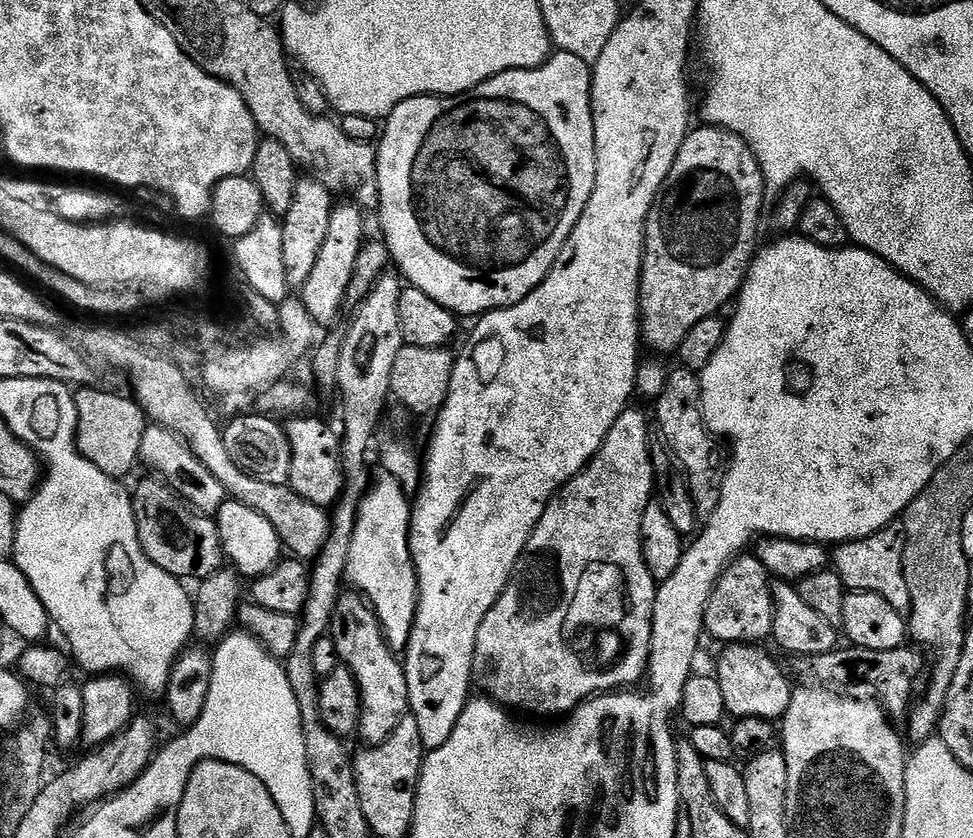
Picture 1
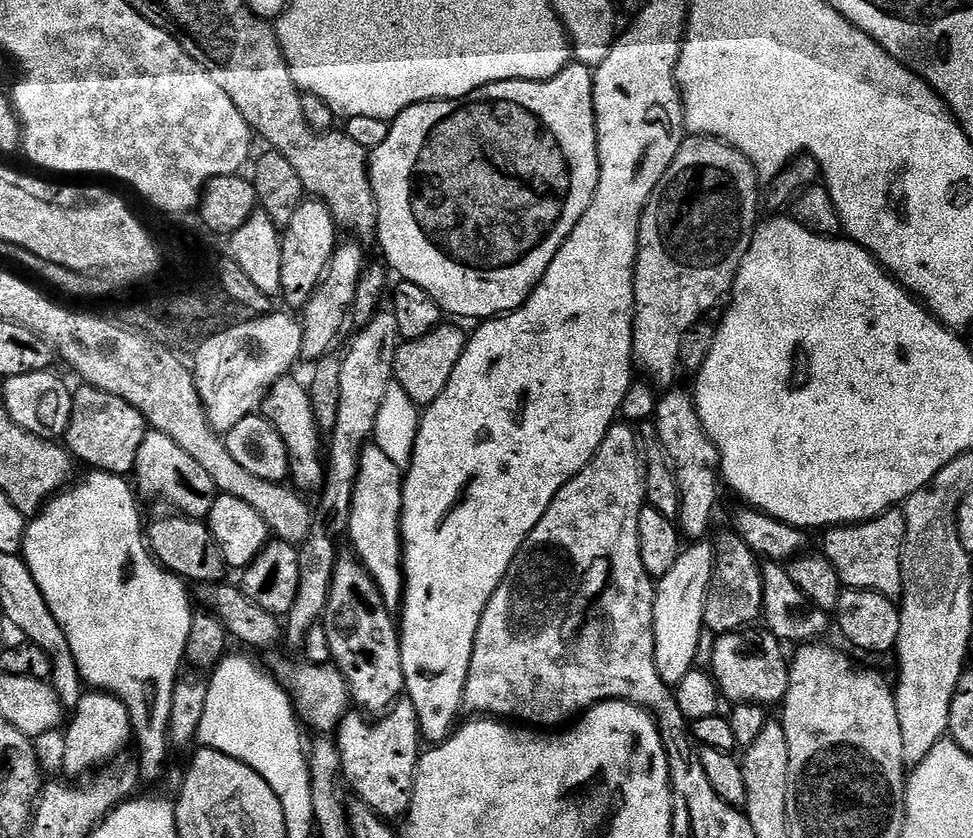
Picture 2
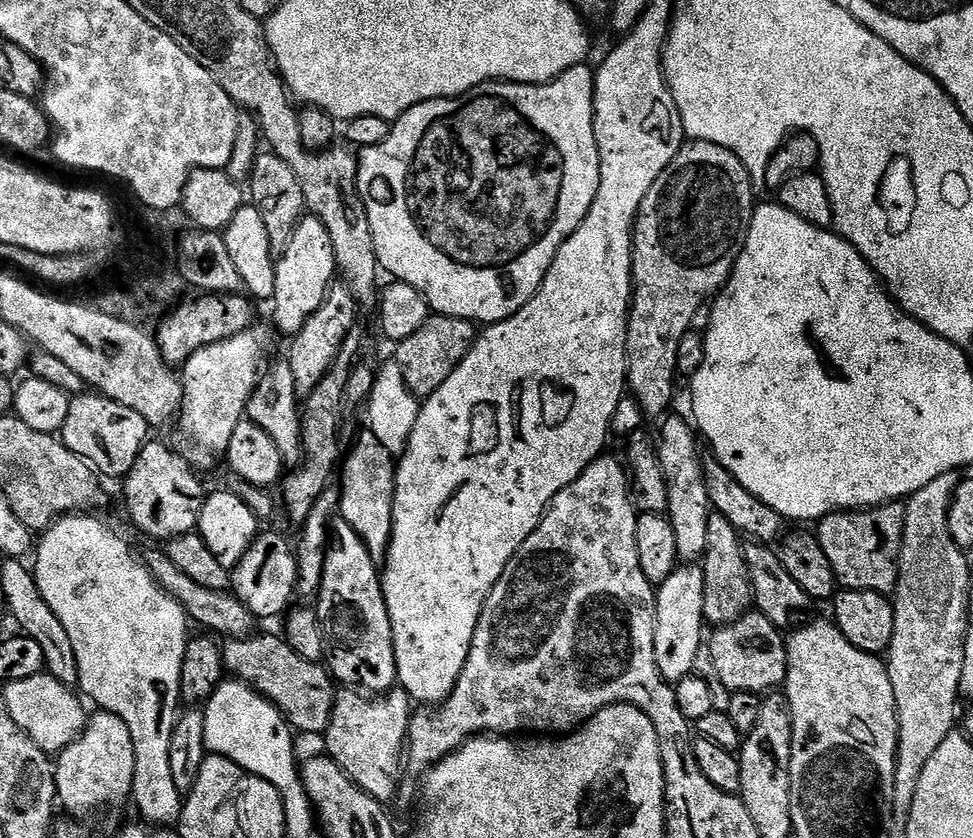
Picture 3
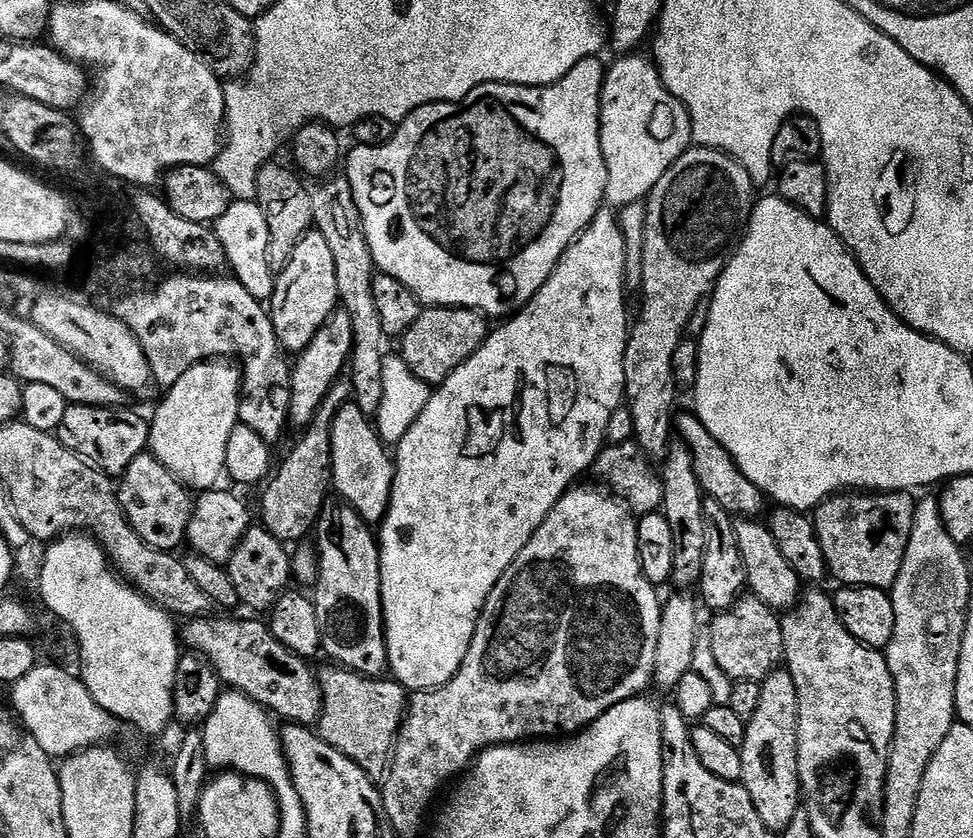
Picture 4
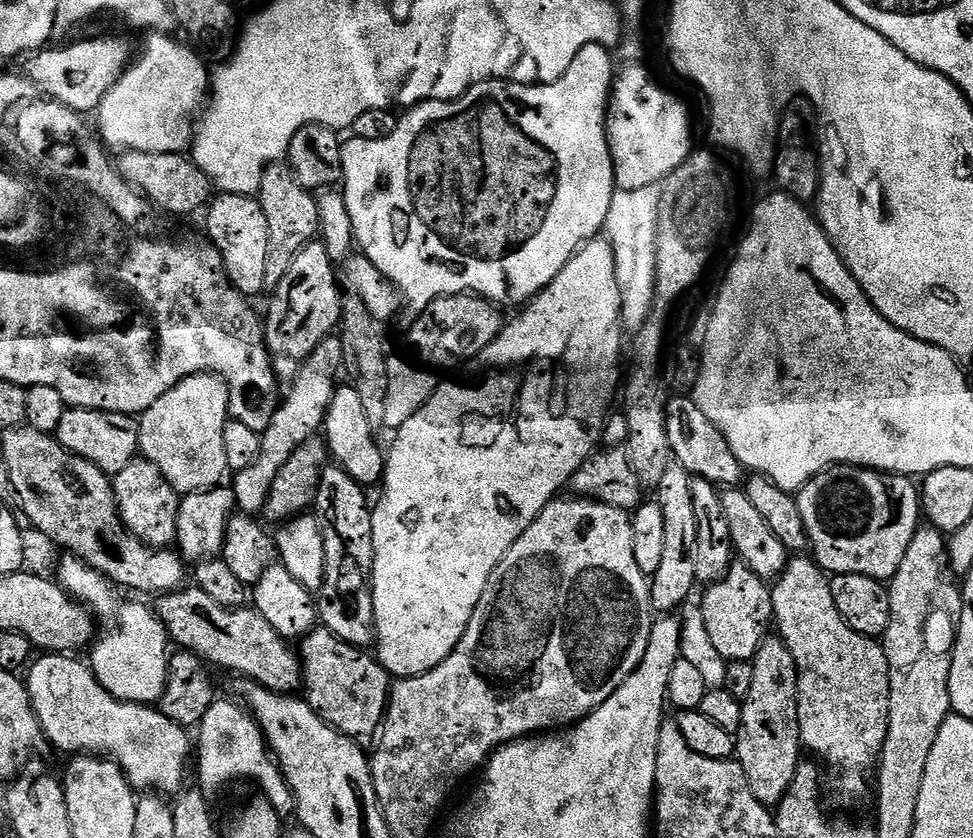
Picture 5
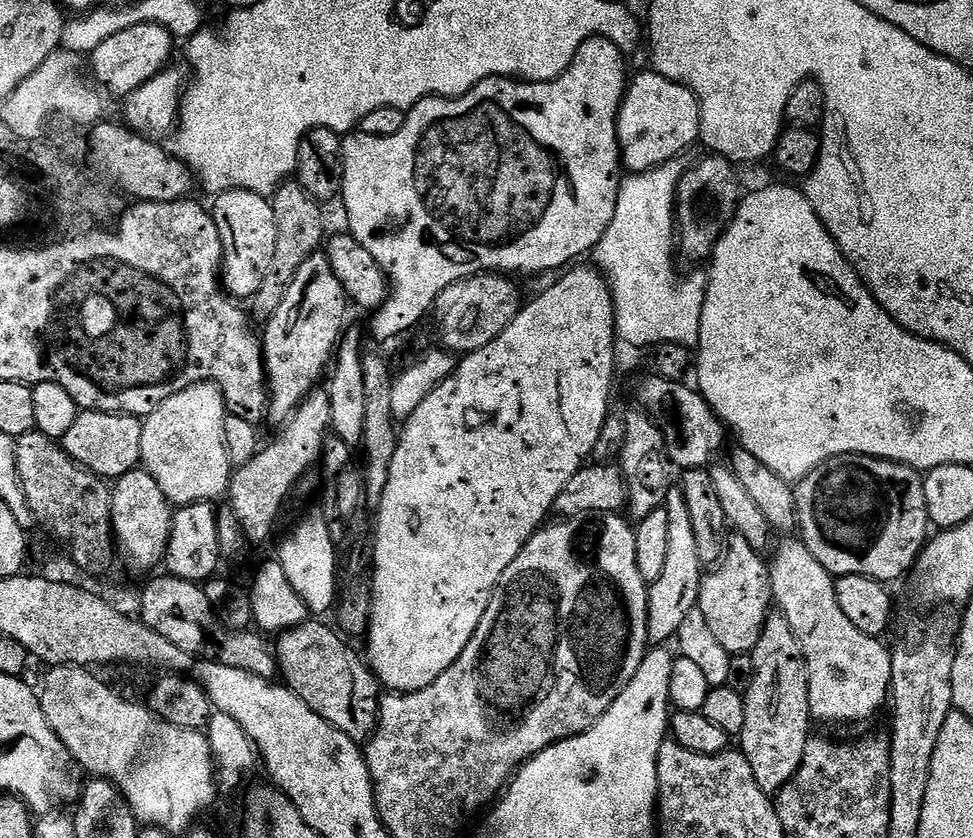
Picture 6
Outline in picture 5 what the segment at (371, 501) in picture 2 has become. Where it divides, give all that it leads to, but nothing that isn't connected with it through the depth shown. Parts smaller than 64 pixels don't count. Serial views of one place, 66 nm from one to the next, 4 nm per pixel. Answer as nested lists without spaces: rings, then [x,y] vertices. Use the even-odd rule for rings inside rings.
[[[351,386],[337,387],[334,398],[330,402],[330,410],[324,419],[322,436],[327,443],[331,459],[350,478],[356,480],[361,486],[381,483],[386,456],[382,448],[380,452],[375,438],[372,437],[375,436],[374,429],[370,426],[370,422],[366,422],[366,409],[362,406],[362,398],[358,398],[356,388]]]

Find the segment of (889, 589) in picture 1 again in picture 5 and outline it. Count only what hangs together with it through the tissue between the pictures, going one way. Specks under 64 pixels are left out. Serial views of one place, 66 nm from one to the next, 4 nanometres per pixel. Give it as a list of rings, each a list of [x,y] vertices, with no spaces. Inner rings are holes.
[[[875,470],[845,472],[848,472],[845,476],[829,484],[810,484],[799,495],[802,522],[806,522],[811,553],[825,573],[832,576],[858,574],[881,582],[891,581],[898,574],[917,530],[922,527],[921,489],[915,479],[907,476],[893,476]]]

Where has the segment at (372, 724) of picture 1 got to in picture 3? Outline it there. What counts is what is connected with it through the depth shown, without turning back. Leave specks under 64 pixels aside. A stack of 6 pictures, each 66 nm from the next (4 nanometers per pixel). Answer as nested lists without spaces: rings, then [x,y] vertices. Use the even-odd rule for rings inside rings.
[[[335,517],[328,537],[326,568],[322,570],[320,590],[314,597],[324,643],[323,663],[333,681],[365,694],[391,692],[398,684],[394,634],[384,585],[377,572],[377,565],[362,538],[358,538],[357,532],[345,519]]]

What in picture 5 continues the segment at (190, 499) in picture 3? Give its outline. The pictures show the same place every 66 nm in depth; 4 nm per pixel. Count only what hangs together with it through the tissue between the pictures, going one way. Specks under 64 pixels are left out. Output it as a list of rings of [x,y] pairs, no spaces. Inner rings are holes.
[[[137,458],[112,480],[116,505],[124,527],[152,550],[175,545],[181,497],[148,460]]]

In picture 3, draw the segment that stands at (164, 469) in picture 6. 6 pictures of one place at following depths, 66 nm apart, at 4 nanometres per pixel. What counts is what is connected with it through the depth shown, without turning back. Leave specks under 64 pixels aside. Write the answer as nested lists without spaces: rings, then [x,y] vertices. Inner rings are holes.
[[[256,326],[198,350],[182,365],[184,400],[180,404],[178,424],[184,427],[185,438],[196,447],[196,453],[190,456],[193,465],[208,468],[216,456],[227,453],[234,426],[245,419],[248,399],[260,383],[260,363],[267,356],[268,332]]]

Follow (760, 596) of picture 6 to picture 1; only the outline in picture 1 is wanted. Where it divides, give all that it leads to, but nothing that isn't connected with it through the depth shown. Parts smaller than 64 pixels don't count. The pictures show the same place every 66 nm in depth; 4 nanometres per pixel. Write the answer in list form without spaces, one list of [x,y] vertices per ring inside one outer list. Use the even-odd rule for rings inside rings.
[[[730,644],[723,651],[714,675],[718,686],[722,686],[727,715],[736,720],[758,718],[769,722],[783,721],[786,710],[790,710],[794,684],[780,673],[780,668],[772,661],[771,654],[764,646],[755,644]]]

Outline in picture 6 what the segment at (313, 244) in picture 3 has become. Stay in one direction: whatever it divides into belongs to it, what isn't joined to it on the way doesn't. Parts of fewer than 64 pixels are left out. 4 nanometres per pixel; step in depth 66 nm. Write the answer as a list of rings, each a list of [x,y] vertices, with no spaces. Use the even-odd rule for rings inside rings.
[[[317,254],[306,258],[302,266],[298,266],[298,274],[286,286],[286,294],[282,302],[278,302],[278,310],[263,325],[262,331],[262,365],[268,386],[267,419],[287,421],[303,400],[317,387],[319,380],[325,375],[330,361],[342,339],[340,331],[344,328],[345,294],[339,282],[332,274],[332,267],[328,264],[328,257]]]

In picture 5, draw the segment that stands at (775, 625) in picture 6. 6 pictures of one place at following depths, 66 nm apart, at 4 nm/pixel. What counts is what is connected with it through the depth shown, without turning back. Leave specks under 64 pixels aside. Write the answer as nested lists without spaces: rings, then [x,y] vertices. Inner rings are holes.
[[[779,638],[765,641],[763,647],[760,648],[754,658],[754,665],[755,664],[756,669],[750,672],[750,689],[746,697],[746,703],[744,704],[744,727],[738,736],[738,763],[742,766],[742,770],[748,779],[748,784],[754,790],[754,794],[757,798],[759,798],[763,804],[776,806],[779,805],[784,799],[784,796],[787,795],[788,789],[796,778],[796,771],[799,770],[802,763],[802,757],[800,757],[800,752],[802,753],[802,745],[800,742],[800,675],[796,673],[796,663],[790,654],[790,650],[784,644],[783,640]]]

